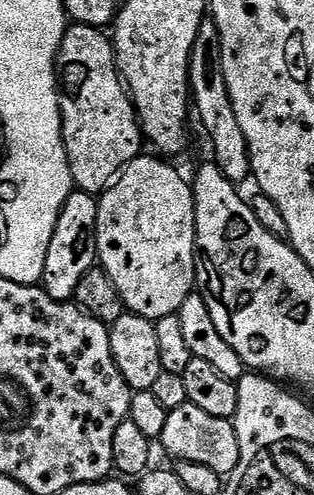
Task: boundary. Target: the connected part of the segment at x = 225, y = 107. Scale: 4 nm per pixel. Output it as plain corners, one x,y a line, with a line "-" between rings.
205,18
200,27
198,38
192,47
192,57
188,63
188,86
190,100
194,112
200,115
200,124
212,143
211,159
222,170
228,181
237,186
248,181
252,176
250,150
246,146
246,134
242,134
242,126
234,114
234,106
230,102
230,90
226,90
226,78
222,74
220,61
220,36
216,21

